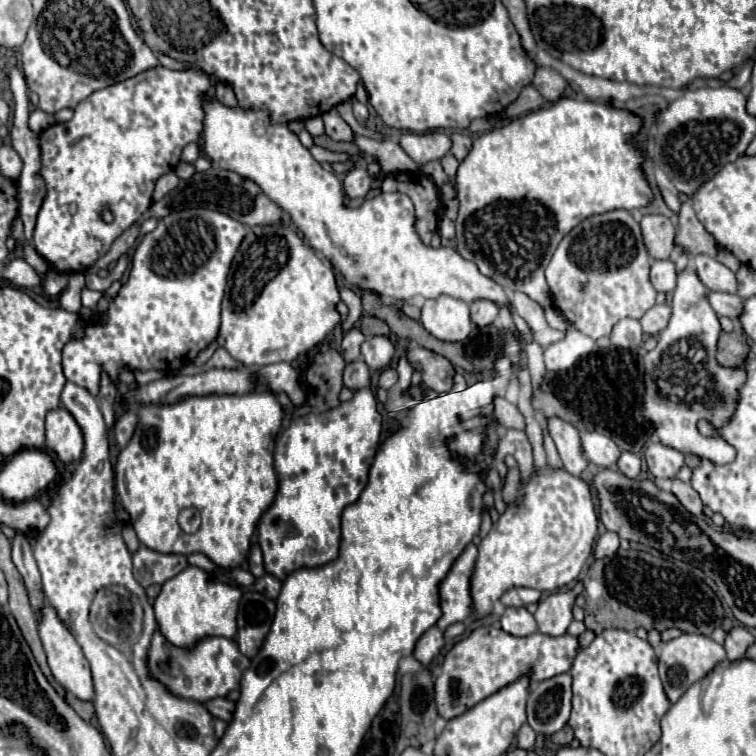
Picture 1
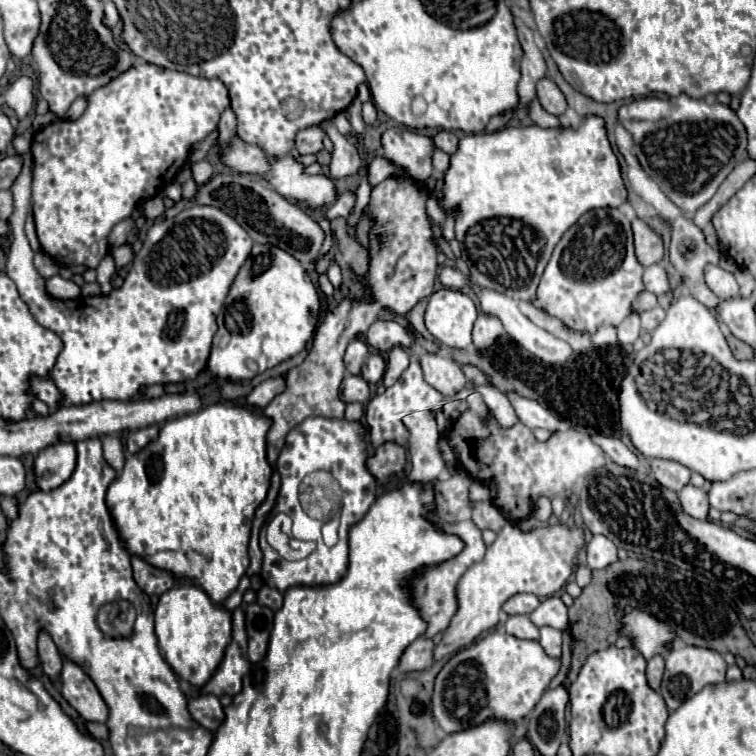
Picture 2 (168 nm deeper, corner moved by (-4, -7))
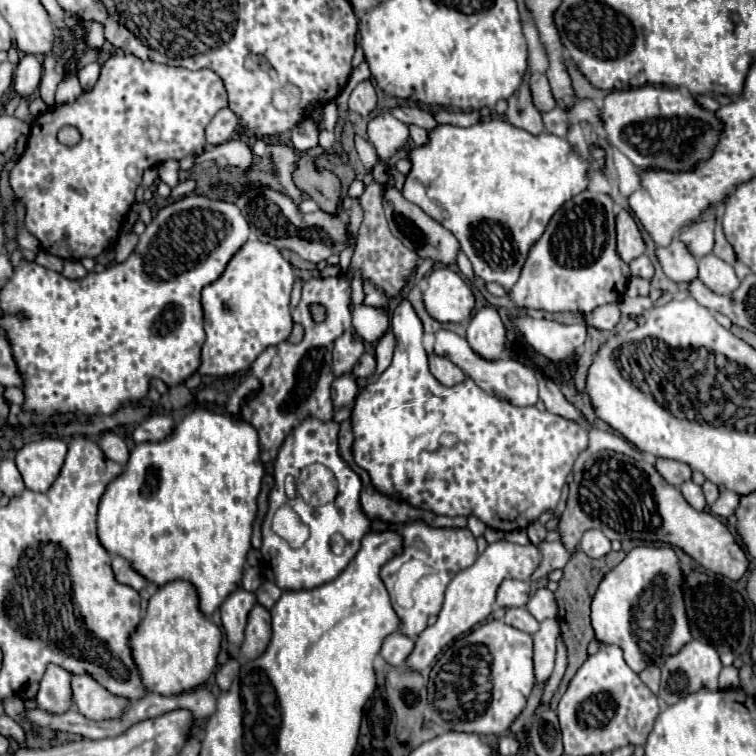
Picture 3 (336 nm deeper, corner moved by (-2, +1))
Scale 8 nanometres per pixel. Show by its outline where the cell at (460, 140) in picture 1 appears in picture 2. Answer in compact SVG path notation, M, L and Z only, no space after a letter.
M441 130L441 132L437 132L437 134L433 136L435 146L441 148L443 152L447 152L447 154L453 154L453 152L457 150L457 140L459 140L457 134L447 132L447 130Z

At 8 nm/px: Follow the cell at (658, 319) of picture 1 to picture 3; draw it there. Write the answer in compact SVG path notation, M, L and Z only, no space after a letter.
M625 296L625 300L621 302L621 312L623 314L627 314L629 318L637 318L639 314L643 314L645 310L651 310L653 308L653 300L651 298L641 298L641 296L637 296L637 298L627 298Z

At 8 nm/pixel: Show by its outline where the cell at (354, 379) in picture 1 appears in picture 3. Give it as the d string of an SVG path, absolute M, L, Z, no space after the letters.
M343 374L343 376L337 376L335 382L333 382L333 404L335 404L335 410L343 408L343 406L351 406L357 398L357 382L353 378L353 374Z

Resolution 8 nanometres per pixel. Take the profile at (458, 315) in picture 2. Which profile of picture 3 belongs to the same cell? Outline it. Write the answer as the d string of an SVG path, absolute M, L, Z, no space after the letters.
M449 268L431 272L429 288L423 292L423 302L433 320L453 324L467 322L475 306L469 284Z

